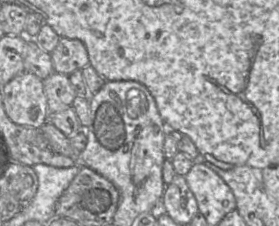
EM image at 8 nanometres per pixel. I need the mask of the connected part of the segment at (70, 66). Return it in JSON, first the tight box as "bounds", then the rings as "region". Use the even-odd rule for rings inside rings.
{"bounds":[50,37,89,75],"region":[[[60,37],[50,56],[56,73],[69,75],[89,65],[87,49],[78,39]]]}

